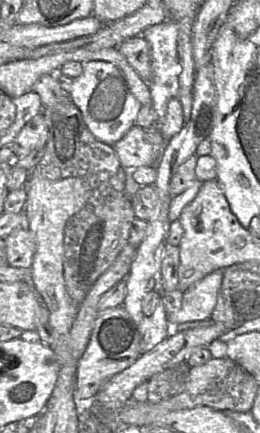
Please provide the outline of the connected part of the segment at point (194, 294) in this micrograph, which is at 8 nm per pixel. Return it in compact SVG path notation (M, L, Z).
M219 269L190 286L183 293L180 310L170 316L170 324L210 319L222 281L223 269Z

